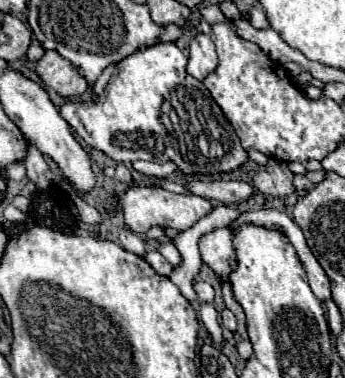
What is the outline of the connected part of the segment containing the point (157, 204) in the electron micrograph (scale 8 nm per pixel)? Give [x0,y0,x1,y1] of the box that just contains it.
[106,186,214,234]

